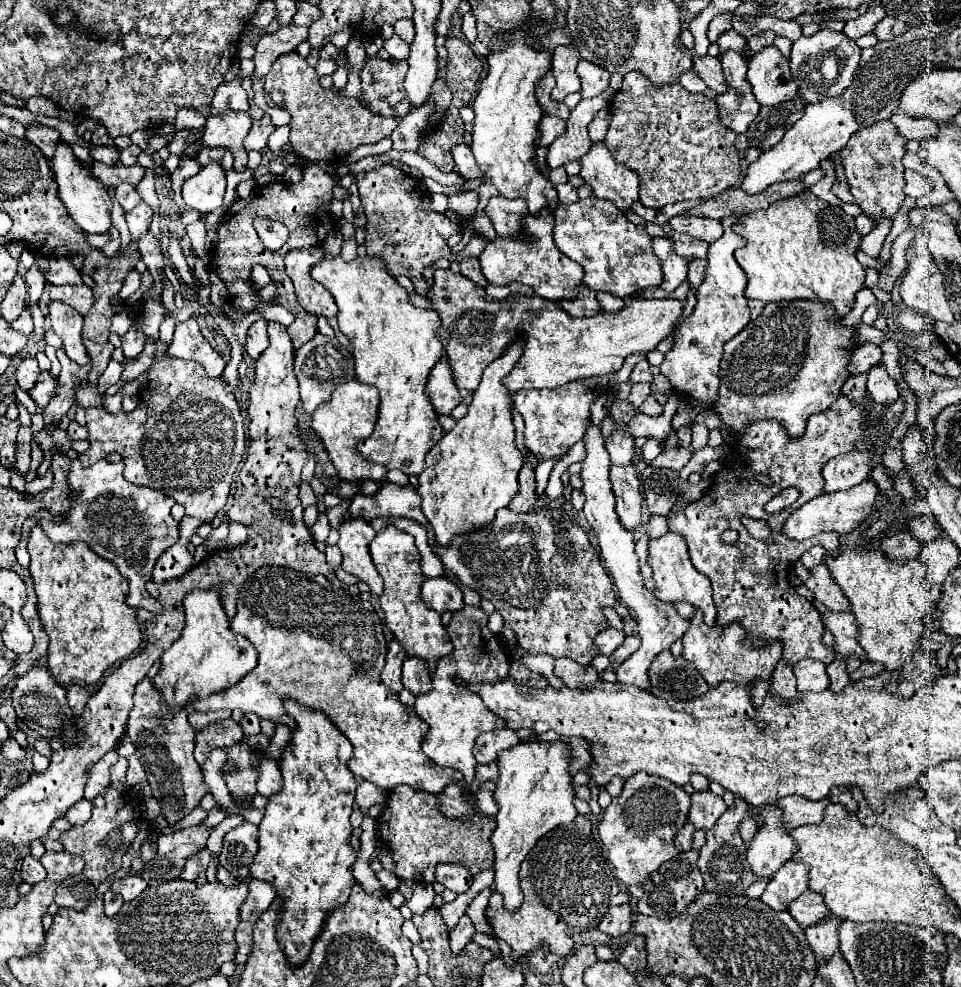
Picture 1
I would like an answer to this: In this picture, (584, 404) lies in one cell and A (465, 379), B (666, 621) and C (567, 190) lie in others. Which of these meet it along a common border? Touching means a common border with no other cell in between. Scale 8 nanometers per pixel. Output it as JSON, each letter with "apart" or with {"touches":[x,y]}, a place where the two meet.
{"A":{"touches":[550,388]},"B":{"touches":[586,430]},"C":"apart"}

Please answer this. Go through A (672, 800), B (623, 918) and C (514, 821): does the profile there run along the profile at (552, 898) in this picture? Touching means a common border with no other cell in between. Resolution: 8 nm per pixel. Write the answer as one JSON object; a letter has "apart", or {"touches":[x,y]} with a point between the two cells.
{"A":{"touches":[614,872]},"B":{"touches":[602,916]},"C":{"touches":[520,866]}}

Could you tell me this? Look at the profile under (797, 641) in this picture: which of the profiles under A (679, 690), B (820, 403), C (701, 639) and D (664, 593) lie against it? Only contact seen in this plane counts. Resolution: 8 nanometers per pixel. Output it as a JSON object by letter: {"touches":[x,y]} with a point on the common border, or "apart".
{"A":"apart","B":{"touches":[783,423]},"C":{"touches":[752,635]},"D":{"touches":[698,570]}}

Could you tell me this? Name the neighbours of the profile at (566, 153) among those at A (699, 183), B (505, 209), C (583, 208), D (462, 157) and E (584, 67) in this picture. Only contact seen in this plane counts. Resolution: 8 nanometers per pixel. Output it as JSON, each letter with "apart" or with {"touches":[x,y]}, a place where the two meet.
{"A":{"touches":[611,99]},"B":"apart","C":"apart","D":"apart","E":{"touches":[597,95]}}

